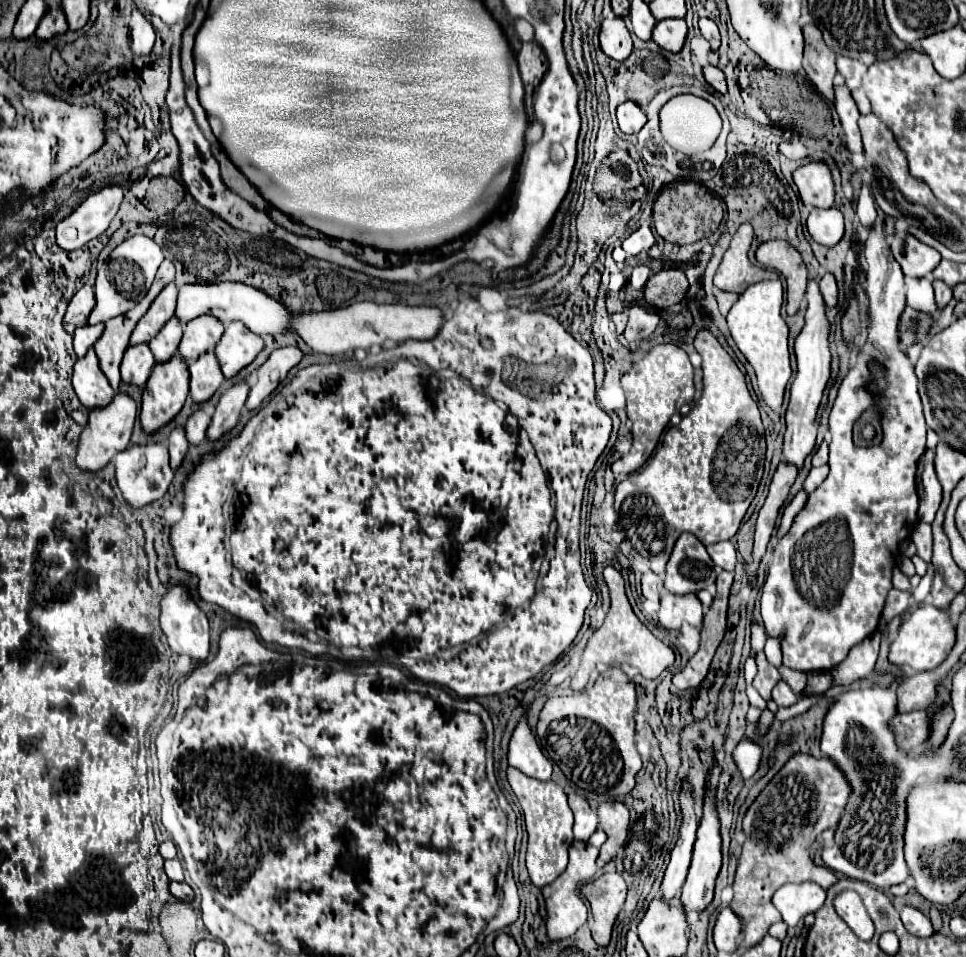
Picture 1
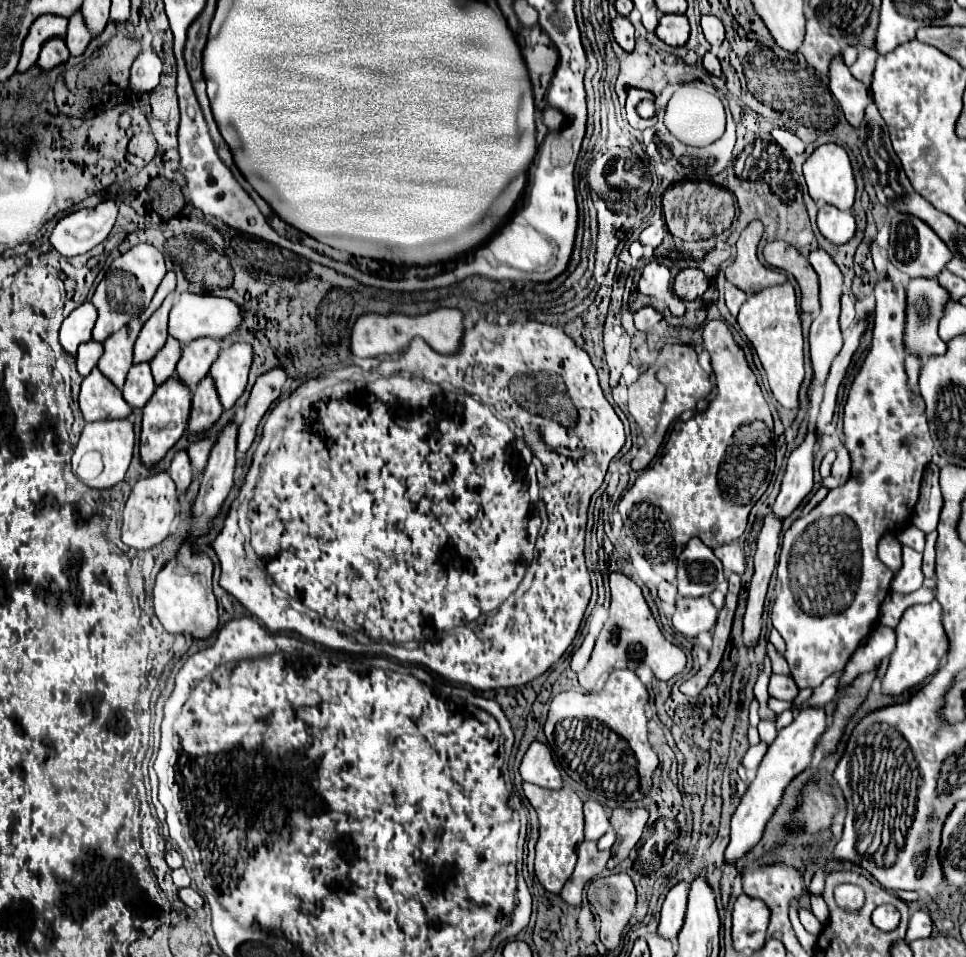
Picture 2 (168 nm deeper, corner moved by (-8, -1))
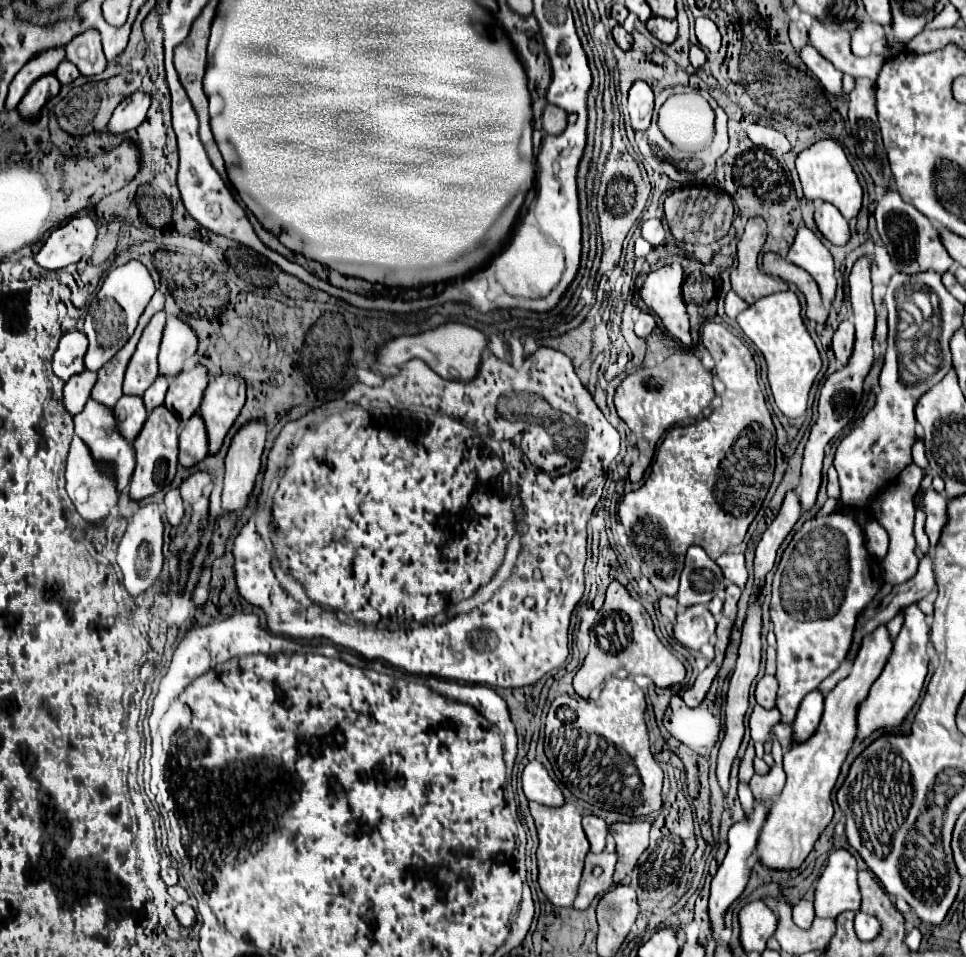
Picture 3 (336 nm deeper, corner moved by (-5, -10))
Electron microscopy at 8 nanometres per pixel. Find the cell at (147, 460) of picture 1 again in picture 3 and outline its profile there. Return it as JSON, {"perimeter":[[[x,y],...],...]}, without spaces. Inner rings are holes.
{"perimeter":[[[156,504],[142,506],[128,522],[128,530],[118,546],[118,566],[122,568],[124,576],[124,588],[130,596],[140,596],[148,588],[154,586],[162,572],[164,564],[164,554],[162,554],[162,534],[164,534],[164,524],[162,524],[162,512]]]}

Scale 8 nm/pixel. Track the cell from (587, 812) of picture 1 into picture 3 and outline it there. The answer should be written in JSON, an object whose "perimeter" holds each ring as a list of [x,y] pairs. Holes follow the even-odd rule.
{"perimeter":[[[590,814],[590,816],[582,818],[582,828],[588,836],[590,850],[592,852],[602,852],[604,850],[604,840],[606,840],[606,834],[608,834],[608,824],[602,818]]]}

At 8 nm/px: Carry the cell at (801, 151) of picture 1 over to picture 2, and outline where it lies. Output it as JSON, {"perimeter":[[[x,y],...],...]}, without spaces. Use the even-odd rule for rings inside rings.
{"perimeter":[[[775,129],[771,135],[775,137],[775,141],[782,149],[787,151],[788,156],[792,153],[802,154],[805,151],[805,144],[795,134],[787,130]]]}

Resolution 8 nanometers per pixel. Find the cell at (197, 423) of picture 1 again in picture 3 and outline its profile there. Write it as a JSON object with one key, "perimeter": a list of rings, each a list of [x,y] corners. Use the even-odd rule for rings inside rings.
{"perimeter":[[[198,472],[198,474],[192,474],[182,486],[180,486],[180,496],[186,504],[194,504],[202,494],[204,494],[204,488],[212,482],[212,478],[206,474],[206,472]]]}

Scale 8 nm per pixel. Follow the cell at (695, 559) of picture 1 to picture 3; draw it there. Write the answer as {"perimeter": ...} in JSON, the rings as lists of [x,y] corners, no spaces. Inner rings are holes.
{"perimeter":[[[690,546],[680,578],[680,590],[676,594],[678,604],[694,606],[710,602],[722,580],[724,576],[720,566],[710,560],[700,546]]]}

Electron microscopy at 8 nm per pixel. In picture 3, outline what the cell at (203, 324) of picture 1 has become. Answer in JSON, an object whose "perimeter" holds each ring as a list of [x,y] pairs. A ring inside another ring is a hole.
{"perimeter":[[[196,364],[192,370],[184,370],[170,380],[170,388],[166,394],[166,406],[174,412],[182,422],[192,418],[200,408],[202,394],[208,386],[208,372],[204,366]]]}

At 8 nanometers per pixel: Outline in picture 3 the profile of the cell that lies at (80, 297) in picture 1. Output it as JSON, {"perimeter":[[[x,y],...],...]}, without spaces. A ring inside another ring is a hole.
{"perimeter":[[[72,330],[64,334],[64,340],[60,340],[58,350],[54,352],[52,358],[54,374],[64,382],[68,382],[76,374],[82,374],[86,348],[88,348],[88,338],[84,338],[82,332]]]}

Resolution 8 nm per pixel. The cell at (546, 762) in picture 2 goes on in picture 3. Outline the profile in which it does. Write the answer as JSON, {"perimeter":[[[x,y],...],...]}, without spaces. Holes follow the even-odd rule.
{"perimeter":[[[532,760],[522,774],[522,788],[528,800],[544,804],[544,806],[562,806],[564,804],[564,796],[560,792],[556,782],[548,776],[546,768],[538,762]]]}

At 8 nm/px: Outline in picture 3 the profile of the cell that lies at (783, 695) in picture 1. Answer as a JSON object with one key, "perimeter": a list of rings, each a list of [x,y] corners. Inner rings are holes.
{"perimeter":[[[766,674],[756,686],[756,702],[762,708],[770,710],[770,708],[774,708],[774,696],[776,696],[776,678]]]}

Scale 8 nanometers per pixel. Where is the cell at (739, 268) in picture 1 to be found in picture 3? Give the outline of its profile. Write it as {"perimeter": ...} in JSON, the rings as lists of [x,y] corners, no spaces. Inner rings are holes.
{"perimeter":[[[760,216],[750,218],[738,242],[738,268],[730,274],[732,290],[748,304],[754,304],[756,300],[768,294],[788,290],[788,284],[784,284],[780,278],[772,278],[758,270],[758,254],[764,242],[766,242],[764,218]]]}

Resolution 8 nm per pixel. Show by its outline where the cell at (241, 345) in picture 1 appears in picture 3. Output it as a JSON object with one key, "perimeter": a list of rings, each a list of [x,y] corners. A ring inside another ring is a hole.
{"perimeter":[[[240,376],[212,378],[200,406],[200,416],[206,426],[208,454],[214,456],[222,448],[222,442],[240,416],[246,400],[246,386]]]}

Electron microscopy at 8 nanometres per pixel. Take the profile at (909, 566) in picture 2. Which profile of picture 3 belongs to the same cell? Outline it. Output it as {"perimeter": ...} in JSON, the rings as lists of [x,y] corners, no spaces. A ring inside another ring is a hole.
{"perimeter":[[[916,464],[908,466],[906,470],[900,472],[900,476],[896,478],[896,482],[884,490],[882,494],[878,494],[872,502],[870,502],[870,510],[874,512],[878,524],[888,532],[890,536],[890,548],[886,558],[882,560],[882,574],[888,582],[902,584],[906,580],[910,580],[916,570],[918,570],[918,558],[914,556],[914,548],[916,548],[916,540],[914,540],[914,494],[920,486],[920,480],[924,476],[924,470],[920,470]]]}

